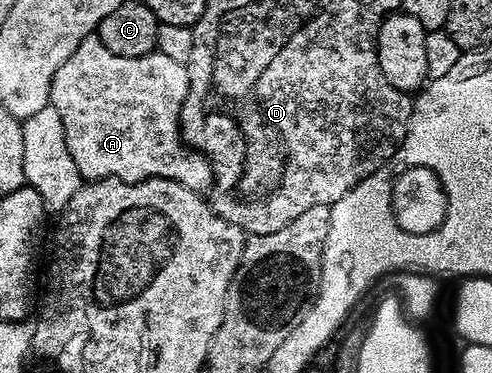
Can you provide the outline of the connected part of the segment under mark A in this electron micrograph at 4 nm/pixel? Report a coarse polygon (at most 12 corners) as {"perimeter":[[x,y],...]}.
{"perimeter":[[84,37],[49,104],[82,179],[183,183],[189,71]]}

